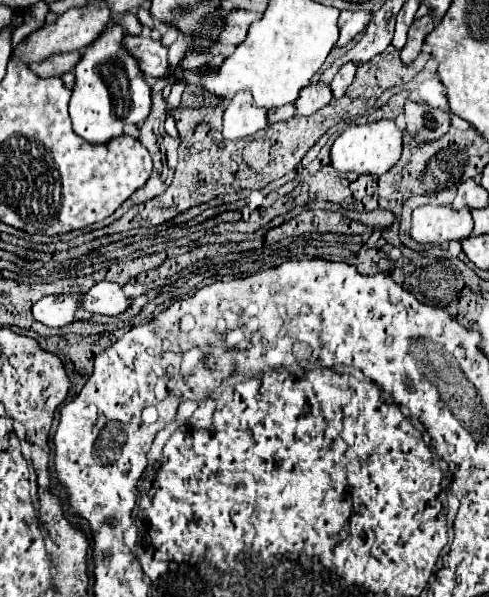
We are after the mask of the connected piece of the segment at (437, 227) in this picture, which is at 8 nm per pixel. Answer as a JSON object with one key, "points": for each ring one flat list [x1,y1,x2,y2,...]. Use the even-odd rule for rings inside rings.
{"points":[[418,206,412,212,412,238,422,244,442,244,462,240,472,234,470,208,454,210,452,206]]}

